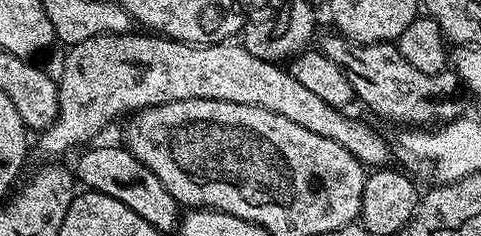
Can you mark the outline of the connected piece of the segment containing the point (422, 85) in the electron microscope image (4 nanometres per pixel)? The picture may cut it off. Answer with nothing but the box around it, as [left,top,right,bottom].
[320,34,464,130]

